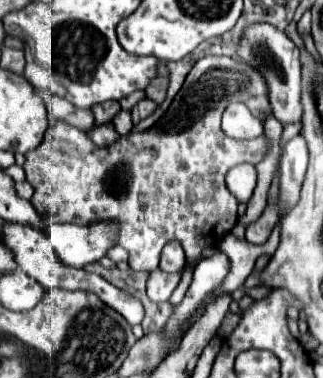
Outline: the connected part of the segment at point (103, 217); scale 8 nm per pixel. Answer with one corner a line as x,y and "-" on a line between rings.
208,55
194,63
164,117
142,133
132,131
124,137
118,137
118,141
112,145
100,147
84,131
78,131
62,119
54,119
44,135
42,145
26,153
24,171
28,183
34,187
34,195
30,199
34,209
50,223
68,221
76,225
94,225
100,221
116,221
116,245
128,251
128,265
134,271
152,271
148,279
150,301
168,301
180,281
180,273
170,275
156,271
164,245
178,241
182,249
190,253
190,257
198,257
206,245
218,245
224,237
222,229
232,229
238,221
238,201
226,189
224,175
238,163
262,161
268,149
264,135
258,139
230,139
228,135
222,135
220,119
226,105
232,101
244,101
256,115
260,115
260,119
264,119
266,111
270,111
270,103
266,99
266,83
254,69
246,67
246,63
242,63
238,57

